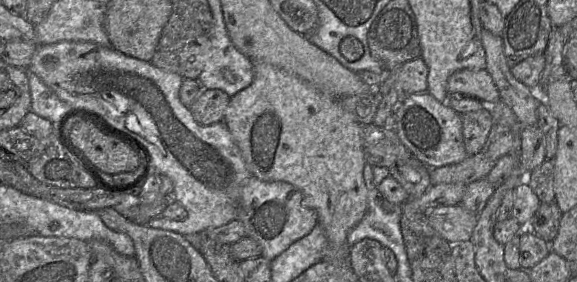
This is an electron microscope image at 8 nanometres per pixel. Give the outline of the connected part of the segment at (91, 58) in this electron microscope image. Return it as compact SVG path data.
M83 41L38 44L27 71L37 75L61 100L67 102L71 106L68 111L98 116L135 137L150 152L155 173L164 174L172 180L172 199L186 209L186 219L175 221L157 216L146 225L187 235L201 233L237 219L241 189L251 174L225 121L201 125L195 120L190 107L181 102L179 91L184 81L182 76L157 68L151 62L128 56L113 47Z

